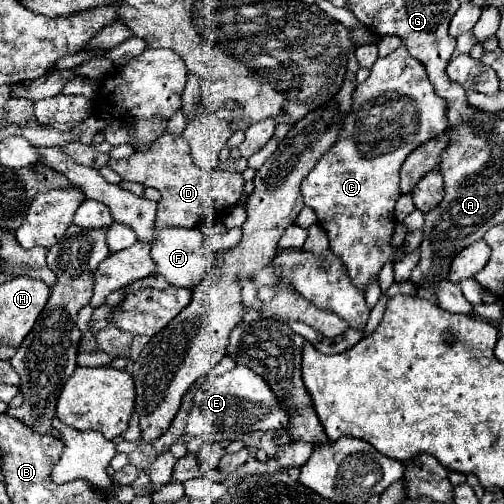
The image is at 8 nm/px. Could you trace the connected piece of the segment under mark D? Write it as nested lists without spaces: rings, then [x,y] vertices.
[[[165,133],[161,135],[149,151],[135,153],[129,159],[111,159],[109,167],[121,175],[122,180],[147,187],[155,187],[161,193],[159,209],[157,209],[155,226],[161,228],[173,227],[197,227],[203,215],[209,215],[213,211],[223,211],[231,205],[235,205],[243,191],[243,175],[237,171],[203,171],[193,165],[189,143],[185,139]]]

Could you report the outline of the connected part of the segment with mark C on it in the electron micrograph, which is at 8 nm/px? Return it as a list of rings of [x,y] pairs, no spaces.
[[[405,45],[395,49],[391,55],[377,59],[371,67],[371,75],[367,81],[359,83],[353,91],[353,107],[351,113],[345,117],[345,125],[339,129],[337,141],[333,147],[319,159],[319,163],[311,169],[305,177],[301,191],[305,205],[309,205],[319,219],[319,225],[329,237],[331,251],[341,255],[349,277],[361,287],[363,291],[379,279],[379,273],[385,263],[397,261],[403,255],[403,245],[391,245],[393,227],[395,227],[395,201],[399,199],[399,183],[397,183],[397,169],[403,165],[405,157],[419,147],[421,143],[439,137],[449,127],[445,117],[445,101],[435,95],[435,89],[427,77],[425,65],[413,59]]]

